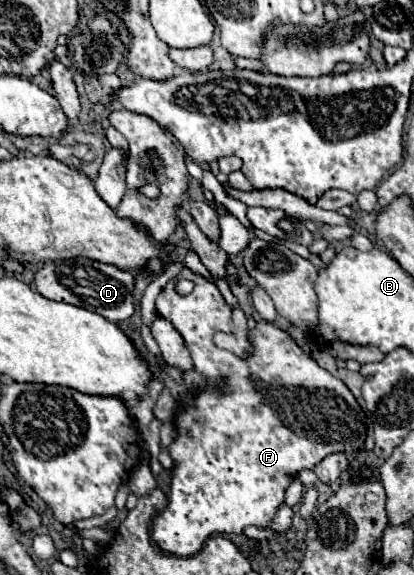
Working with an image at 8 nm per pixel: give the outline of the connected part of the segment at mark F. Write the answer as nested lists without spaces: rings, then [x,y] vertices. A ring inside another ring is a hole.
[[[184,267],[174,279],[166,283],[156,299],[158,315],[172,321],[178,333],[184,337],[186,347],[192,353],[194,367],[204,377],[222,381],[226,379],[224,391],[204,389],[192,397],[190,403],[182,403],[176,415],[178,437],[170,445],[170,455],[174,459],[172,487],[168,505],[152,521],[152,541],[154,545],[178,557],[196,555],[204,541],[214,533],[242,533],[244,527],[268,525],[280,503],[284,503],[284,491],[294,481],[300,469],[312,469],[326,455],[342,451],[358,451],[366,441],[366,415],[352,391],[326,369],[322,369],[310,355],[306,355],[296,341],[274,323],[260,321],[254,331],[250,331],[250,351],[248,359],[240,359],[234,353],[214,345],[212,335],[216,331],[232,333],[232,309],[226,305],[218,287],[206,281],[202,275],[194,275]],[[180,279],[194,281],[194,291],[180,295],[176,283]]]

